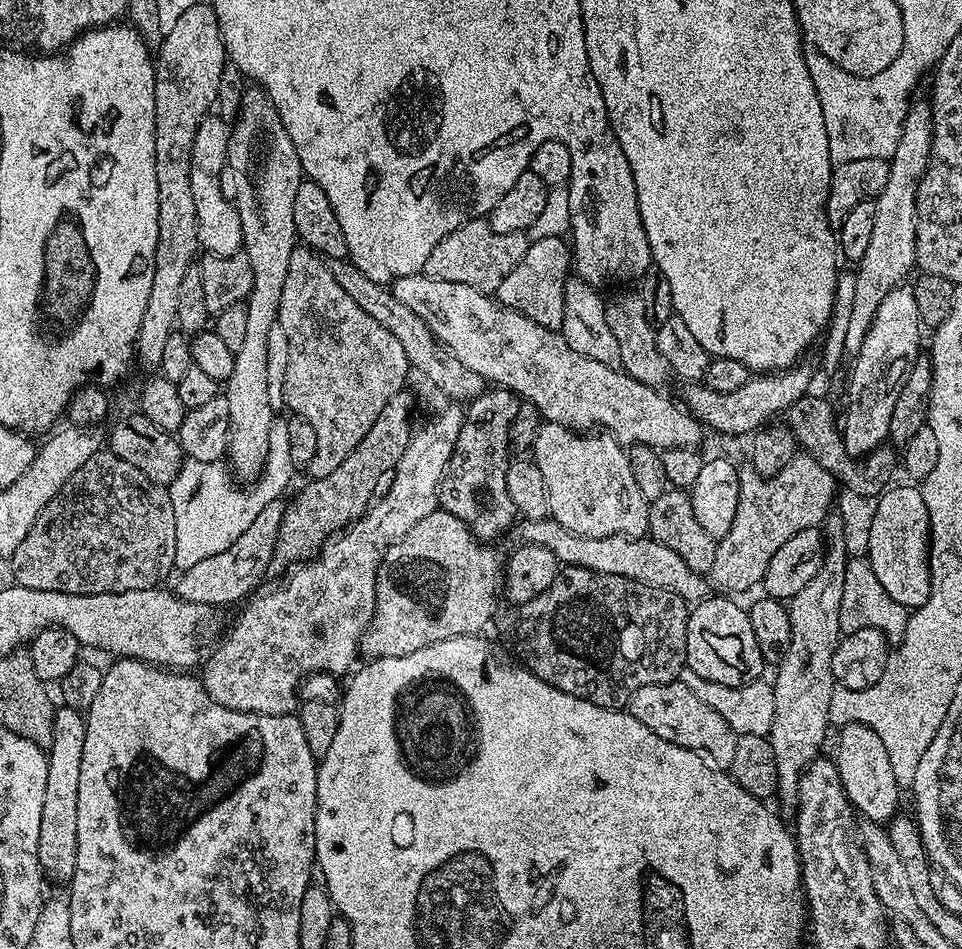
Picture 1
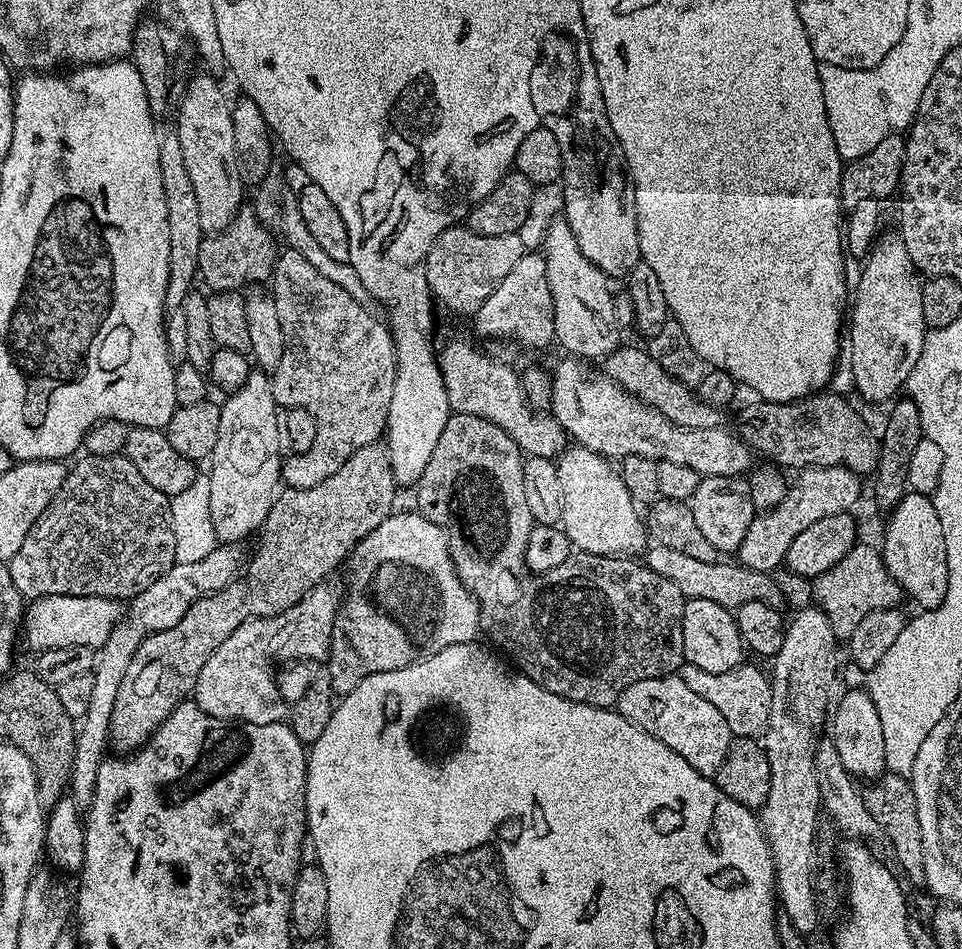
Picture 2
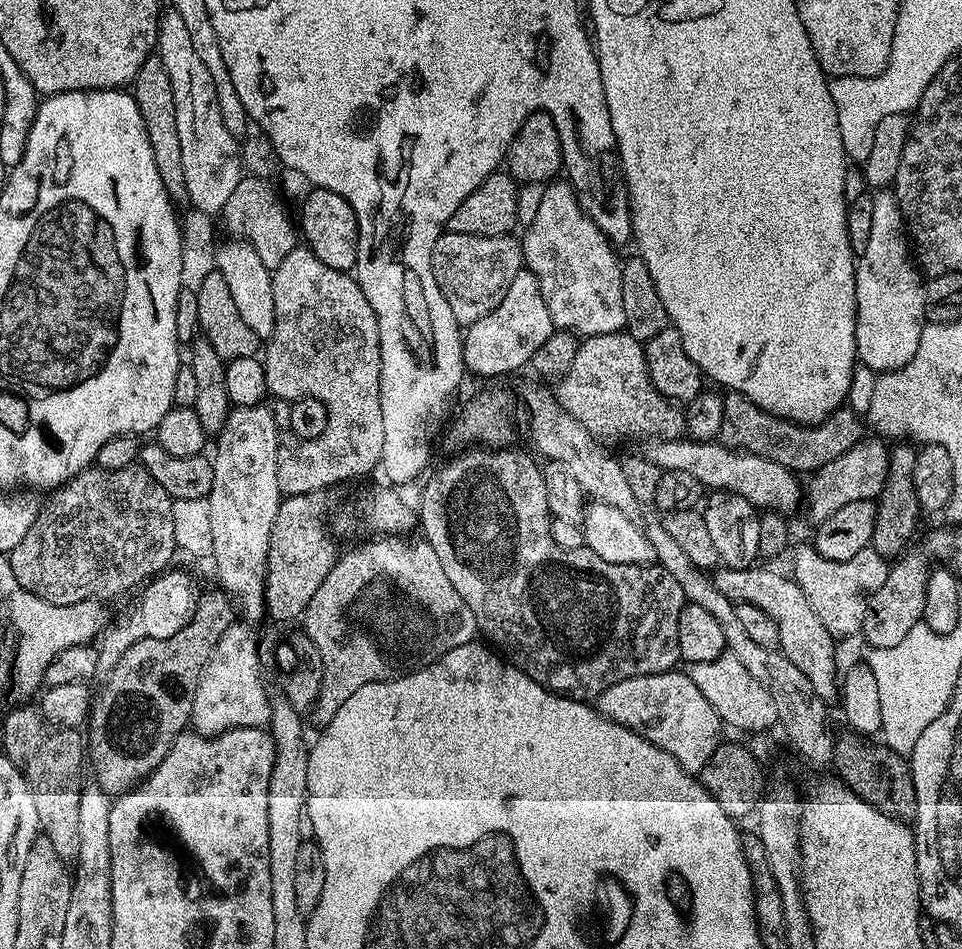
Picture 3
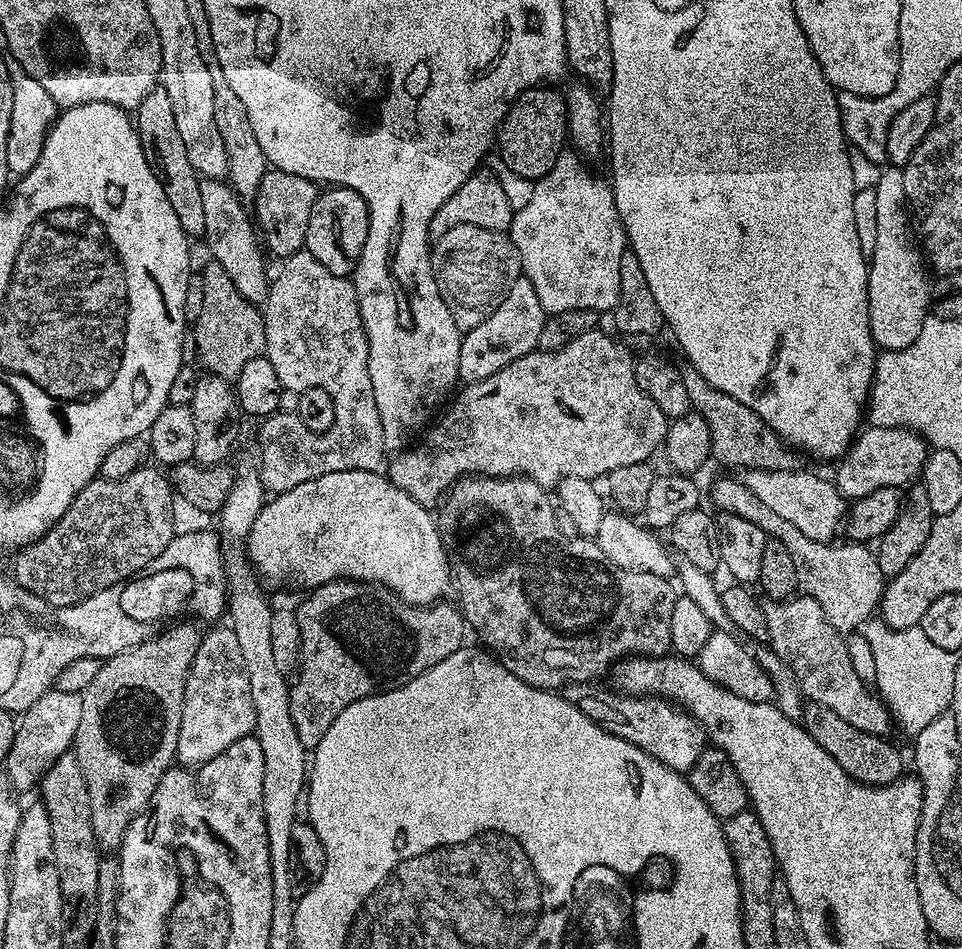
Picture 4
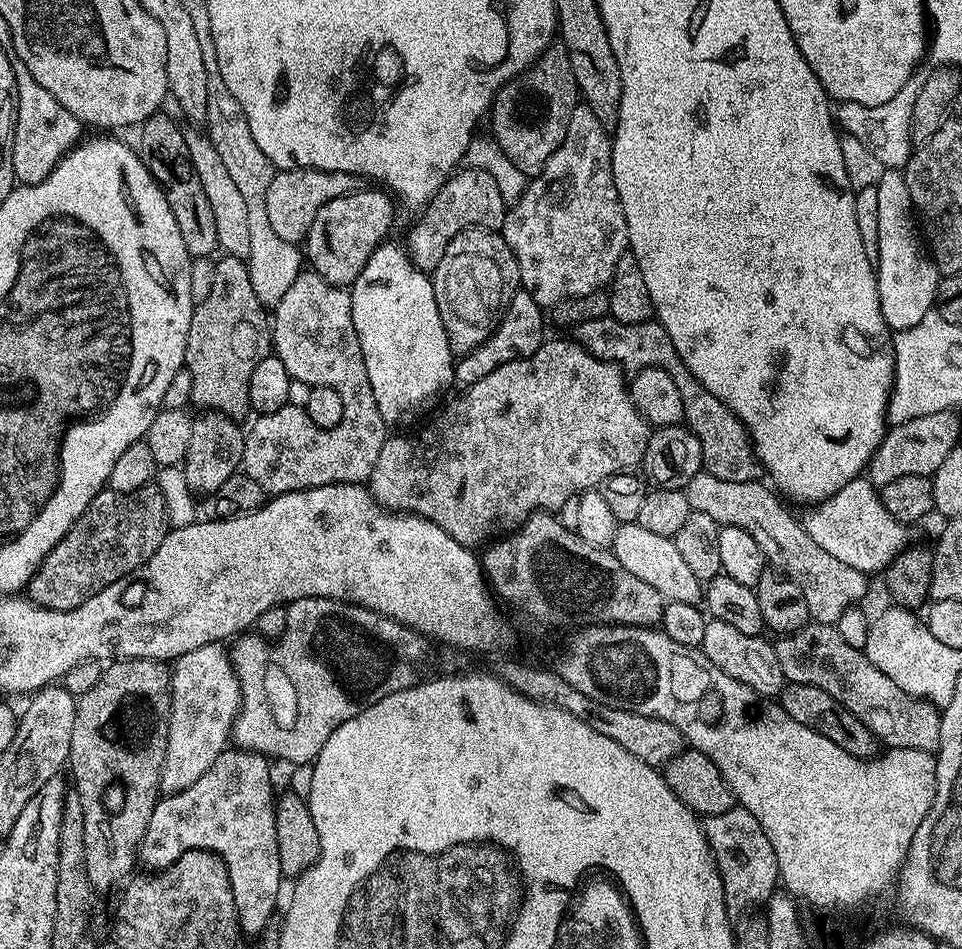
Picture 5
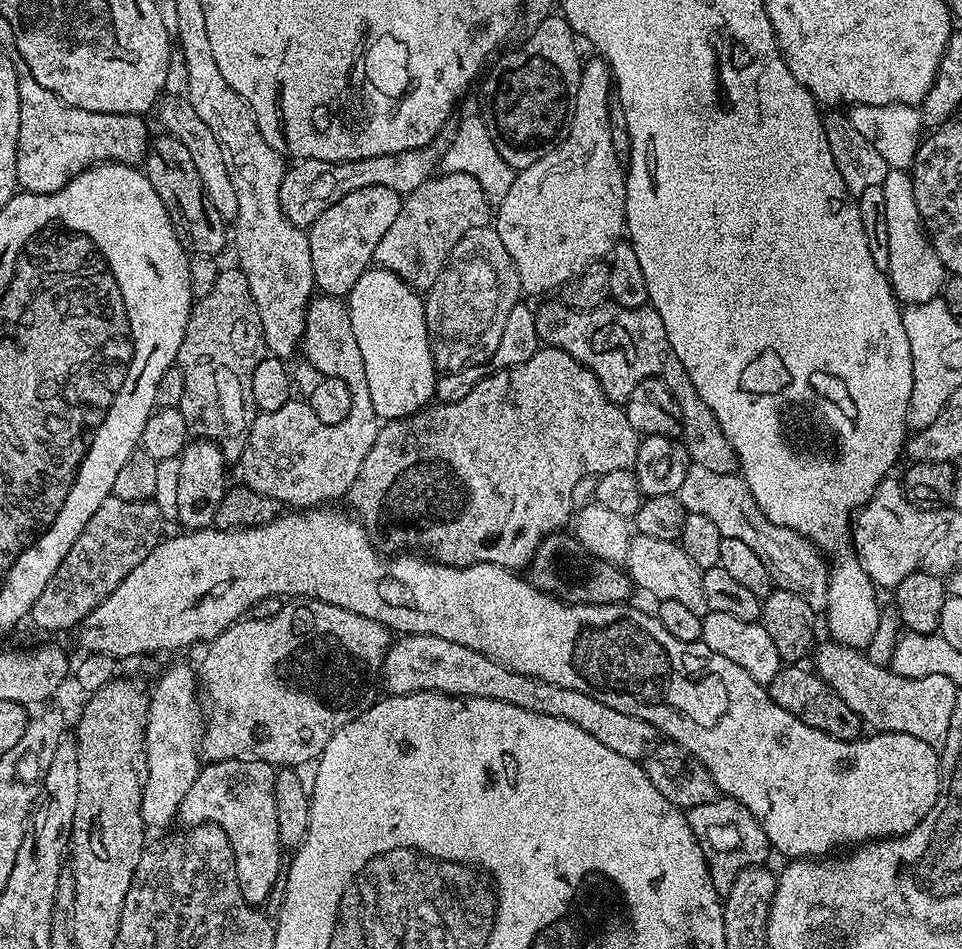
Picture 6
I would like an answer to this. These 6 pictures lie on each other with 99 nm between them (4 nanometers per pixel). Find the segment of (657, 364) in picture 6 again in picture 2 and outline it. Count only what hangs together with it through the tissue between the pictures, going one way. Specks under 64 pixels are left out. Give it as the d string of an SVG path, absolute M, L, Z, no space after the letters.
M820 390L807 398L790 404L779 404L773 400L753 399L753 404L748 404L736 416L734 431L753 453L762 455L771 463L783 466L785 469L803 470L806 468L839 468L841 466L855 472L864 478L866 474L875 473L880 441L877 433L872 433L872 428L860 417L860 412L844 396L835 396L832 392Z

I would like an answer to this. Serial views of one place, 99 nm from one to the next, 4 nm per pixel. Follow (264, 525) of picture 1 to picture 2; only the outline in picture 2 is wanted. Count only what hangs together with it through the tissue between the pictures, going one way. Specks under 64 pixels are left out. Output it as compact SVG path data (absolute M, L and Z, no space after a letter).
M224 544L206 554L202 562L173 564L157 580L150 582L146 590L132 597L122 619L114 626L110 638L106 638L104 645L96 652L96 662L91 671L94 691L90 697L90 710L86 710L78 724L76 753L70 781L70 796L80 810L87 809L94 798L98 766L105 755L104 747L107 749L110 744L108 731L110 714L114 714L114 698L118 698L118 686L122 686L122 678L126 678L126 666L130 666L138 646L152 633L178 626L178 622L182 622L190 606L198 602L198 598L214 594L233 583L242 572L242 561L245 559L242 549L240 546Z

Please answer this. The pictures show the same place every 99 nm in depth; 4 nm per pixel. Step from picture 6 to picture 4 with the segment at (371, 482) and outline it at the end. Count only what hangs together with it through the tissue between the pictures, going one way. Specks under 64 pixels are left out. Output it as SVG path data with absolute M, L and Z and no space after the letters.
M595 330L581 334L578 338L574 338L573 341L566 343L560 349L550 350L549 352L539 350L531 352L514 362L510 362L510 366L498 370L498 374L490 374L490 378L482 378L482 382L474 382L473 384L461 387L459 389L459 392L461 391L460 397L457 398L456 405L444 417L441 415L435 421L435 424L437 423L436 432L425 431L423 433L423 436L425 435L424 441L421 444L413 443L391 457L392 465L390 465L390 460L386 468L388 479L391 480L394 486L398 486L398 490L410 494L410 498L414 498L420 504L433 506L432 504L436 503L439 505L445 499L449 489L459 485L461 481L469 476L525 476L527 480L533 480L544 488L552 490L560 485L563 480L571 476L595 481L597 479L596 476L600 476L600 478L607 477L608 473L618 470L618 466L634 466L635 464L651 461L653 459L651 456L655 452L659 453L661 451L664 439L668 433L669 417L664 416L662 410L658 410L658 406L654 406L654 402L642 390L642 386L638 386L638 378L636 377L637 357L635 355L632 356L631 350L623 344L625 341L617 338L615 335L612 335L613 337L607 336L602 331Z

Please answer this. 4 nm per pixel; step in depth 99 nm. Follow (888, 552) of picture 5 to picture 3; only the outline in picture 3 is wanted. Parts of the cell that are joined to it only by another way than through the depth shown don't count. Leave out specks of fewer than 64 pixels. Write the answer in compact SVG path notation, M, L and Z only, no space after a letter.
M656 440L646 449L650 462L654 462L663 471L683 470L698 478L705 489L717 492L733 492L742 494L746 502L750 502L758 510L771 510L781 514L789 514L802 504L802 484L799 484L797 473L786 466L778 466L778 462L770 462L770 458L762 458L758 454L737 452L716 440Z

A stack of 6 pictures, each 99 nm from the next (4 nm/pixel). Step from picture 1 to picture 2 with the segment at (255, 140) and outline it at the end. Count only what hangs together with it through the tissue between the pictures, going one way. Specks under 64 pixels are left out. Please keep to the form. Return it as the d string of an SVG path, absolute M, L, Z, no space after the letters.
M253 370L251 374L246 378L246 382L241 388L231 393L227 397L228 401L223 401L220 404L220 417L218 418L218 442L214 442L214 450L210 457L209 466L206 469L206 475L210 482L210 518L212 519L212 525L216 531L217 541L223 542L225 545L239 545L240 540L244 540L248 535L259 533L264 527L266 518L270 514L270 506L274 506L278 493L282 488L282 455L280 456L280 444L282 448L282 437L278 434L278 418L281 413L276 409L276 400L278 400L277 393L272 391L272 382L269 373L259 370Z

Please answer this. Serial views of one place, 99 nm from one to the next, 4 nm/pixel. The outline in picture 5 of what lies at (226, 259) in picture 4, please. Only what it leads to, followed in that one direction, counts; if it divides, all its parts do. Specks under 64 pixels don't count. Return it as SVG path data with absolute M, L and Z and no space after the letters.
M192 126L184 133L186 150L190 150L190 162L194 162L194 170L202 182L202 190L210 201L210 210L214 213L214 222L218 229L219 251L229 256L236 256L242 261L247 261L250 254L250 217L246 211L246 201L242 198L234 178L226 171L226 166L212 144L199 127Z

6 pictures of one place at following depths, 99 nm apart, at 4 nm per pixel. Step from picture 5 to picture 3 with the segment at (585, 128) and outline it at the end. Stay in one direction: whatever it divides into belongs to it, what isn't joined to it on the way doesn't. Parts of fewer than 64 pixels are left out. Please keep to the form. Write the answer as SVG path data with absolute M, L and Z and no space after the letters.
M552 182L545 187L538 214L523 229L527 271L538 278L553 329L572 332L580 338L621 331L626 322L622 310L621 257L612 253L613 244L582 210L571 183L560 183Z

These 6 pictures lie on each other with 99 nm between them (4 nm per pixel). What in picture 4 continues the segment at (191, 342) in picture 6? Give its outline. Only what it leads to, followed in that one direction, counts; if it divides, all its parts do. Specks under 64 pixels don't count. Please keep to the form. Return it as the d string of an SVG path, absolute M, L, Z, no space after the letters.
M208 262L202 270L201 280L205 286L205 293L202 314L199 314L194 323L196 352L211 375L232 382L238 374L242 374L242 366L246 366L250 358L265 355L264 313L257 305L242 298L242 294L238 294L234 282L230 282L230 274L226 274L226 270L222 270L220 264Z

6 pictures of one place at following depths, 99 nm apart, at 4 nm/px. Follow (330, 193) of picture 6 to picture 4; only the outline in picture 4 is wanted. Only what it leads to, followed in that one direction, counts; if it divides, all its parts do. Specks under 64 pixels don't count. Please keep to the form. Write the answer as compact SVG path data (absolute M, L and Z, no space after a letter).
M275 170L264 173L262 186L258 188L254 201L254 220L271 255L273 252L274 255L280 256L279 258L287 258L304 248L306 226L310 226L310 210L317 195L318 185L312 180Z

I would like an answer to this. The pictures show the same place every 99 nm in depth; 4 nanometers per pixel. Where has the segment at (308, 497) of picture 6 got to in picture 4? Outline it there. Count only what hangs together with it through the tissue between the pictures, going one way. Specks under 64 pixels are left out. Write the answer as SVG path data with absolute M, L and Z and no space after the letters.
M307 250L295 252L281 264L284 265L281 266L280 273L271 277L268 296L262 308L266 330L265 356L277 372L283 391L301 392L312 388L326 390L334 398L335 418L334 426L330 426L332 436L324 435L324 440L308 440L308 448L304 448L304 456L300 456L300 460L292 460L292 464L276 464L276 460L258 464L260 480L272 494L294 490L294 486L301 482L310 482L310 478L318 478L334 470L374 472L386 460L382 422L378 406L374 402L374 388L369 372L369 340L366 338L357 302L355 283L347 276L330 274L330 270L326 270L326 266L322 266L322 262L315 260Z

